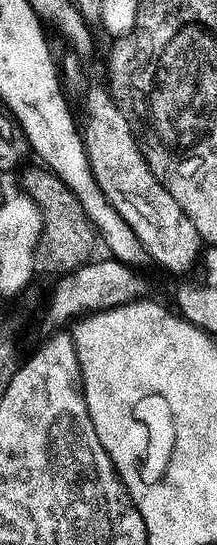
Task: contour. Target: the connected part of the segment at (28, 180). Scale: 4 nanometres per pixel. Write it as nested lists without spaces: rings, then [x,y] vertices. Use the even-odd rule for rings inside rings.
[[[44,167],[24,170],[24,192],[41,209],[45,220],[41,242],[37,248],[37,263],[42,274],[57,273],[64,275],[76,273],[84,265],[94,260],[93,252],[99,249],[99,236],[97,228],[83,211],[83,203],[75,199],[75,195],[60,179]]]

